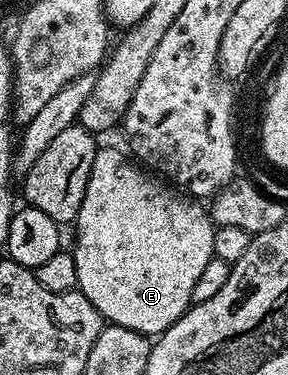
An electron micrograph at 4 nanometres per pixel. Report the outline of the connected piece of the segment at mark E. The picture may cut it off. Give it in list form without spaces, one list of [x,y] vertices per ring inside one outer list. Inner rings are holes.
[[[99,147],[92,162],[92,174],[88,174],[84,202],[76,221],[78,237],[72,245],[78,279],[77,291],[82,292],[84,298],[92,302],[92,306],[96,306],[103,321],[136,330],[147,338],[157,338],[190,309],[192,290],[196,282],[200,282],[204,266],[208,266],[208,262],[214,259],[216,225],[211,213],[204,212],[197,199],[155,178],[123,152],[118,148]]]

